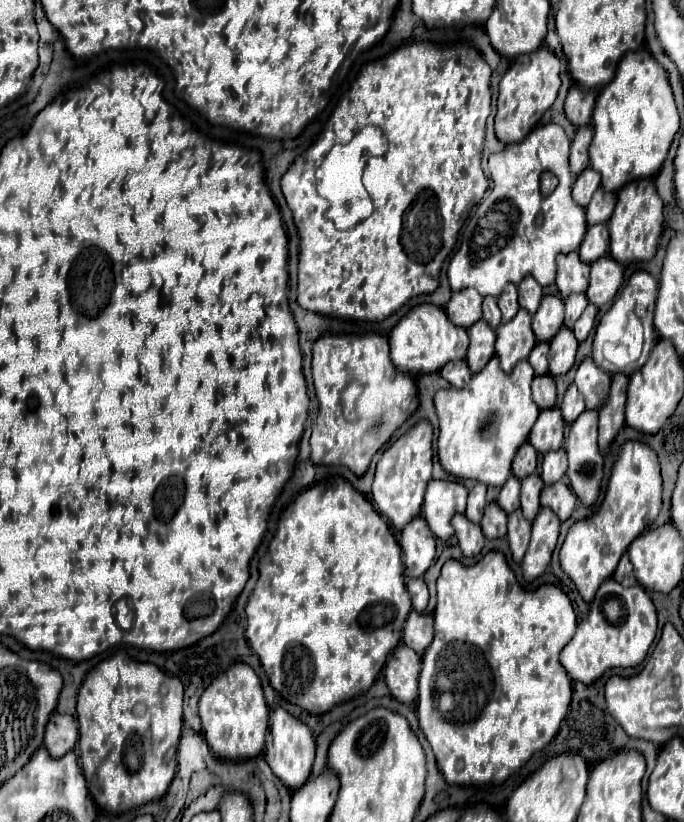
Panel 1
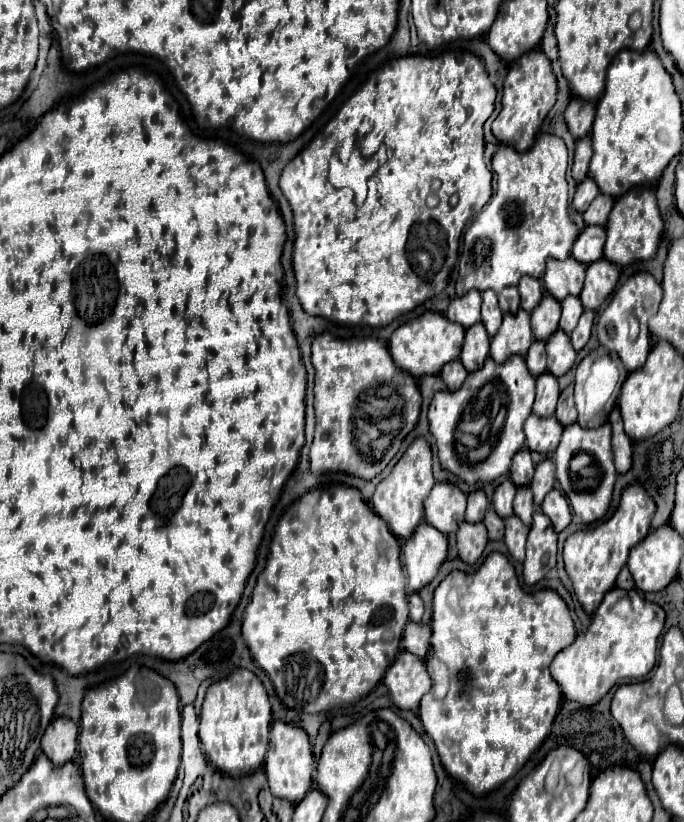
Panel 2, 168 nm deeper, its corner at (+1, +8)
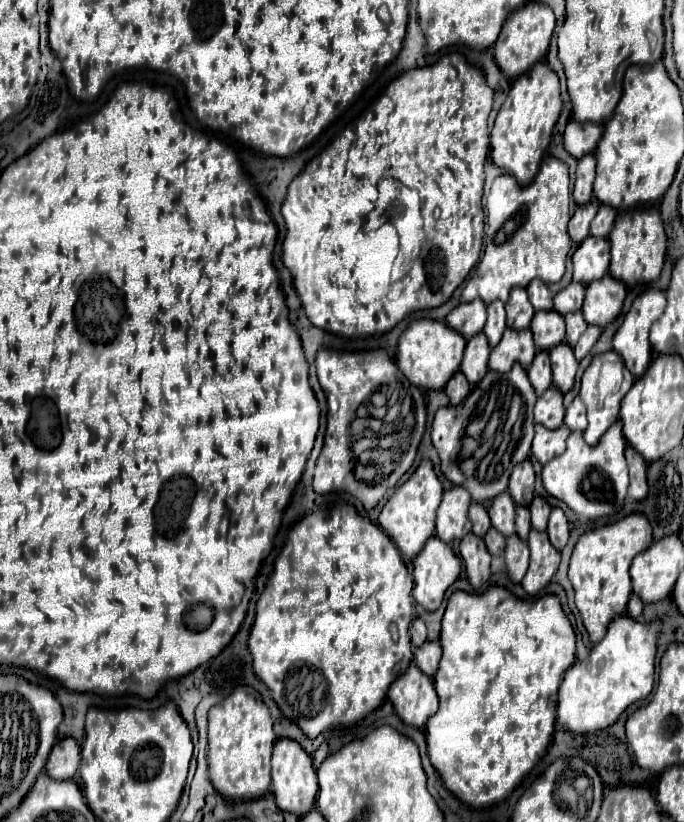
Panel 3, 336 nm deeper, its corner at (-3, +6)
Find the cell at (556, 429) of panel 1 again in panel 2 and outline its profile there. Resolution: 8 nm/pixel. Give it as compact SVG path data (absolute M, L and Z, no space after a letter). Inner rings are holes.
M530 414L524 422L524 434L526 434L526 446L540 454L552 454L562 438L562 424L556 420L556 416L540 418L536 414Z

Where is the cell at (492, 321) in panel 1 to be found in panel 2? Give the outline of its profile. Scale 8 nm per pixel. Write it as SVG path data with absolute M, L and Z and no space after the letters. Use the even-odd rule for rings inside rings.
M486 290L484 294L484 302L482 302L482 322L488 330L490 336L494 336L502 324L502 310L498 308L498 298L496 298L496 292L492 290Z

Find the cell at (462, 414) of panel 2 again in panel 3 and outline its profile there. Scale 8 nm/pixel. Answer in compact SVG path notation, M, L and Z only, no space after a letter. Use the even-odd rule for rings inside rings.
M514 366L504 374L488 370L484 380L472 388L460 406L440 408L432 424L432 444L442 460L444 476L452 484L464 486L478 504L494 500L498 494L506 492L512 468L524 462L530 454L534 438L534 404L536 392L528 382L526 370ZM468 460L476 462L476 466L466 466L464 462Z

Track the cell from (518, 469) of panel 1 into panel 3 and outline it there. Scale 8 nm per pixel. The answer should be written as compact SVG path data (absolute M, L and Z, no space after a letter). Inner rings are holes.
M524 460L522 464L518 464L510 476L510 486L508 492L514 498L516 504L520 506L530 506L532 498L534 498L534 468L530 464L530 460Z

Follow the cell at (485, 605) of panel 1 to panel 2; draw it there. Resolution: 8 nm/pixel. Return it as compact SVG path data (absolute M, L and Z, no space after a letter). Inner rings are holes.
M492 552L486 556L486 560L482 562L482 566L474 572L474 574L466 574L462 570L454 570L450 572L436 588L434 592L434 614L432 614L432 640L430 640L430 650L426 654L426 668L428 668L428 674L432 678L432 688L430 692L422 698L420 702L420 708L418 708L418 714L420 714L420 720L424 724L424 730L426 734L434 740L436 744L436 750L440 754L440 760L446 768L446 772L464 782L474 794L484 794L484 792L490 792L492 788L498 788L504 780L508 780L510 776L514 776L524 764L526 760L530 758L530 754L544 742L544 738L550 734L552 730L552 722L558 714L558 708L560 708L560 700L562 700L562 690L560 686L556 684L556 680L552 678L550 674L550 664L556 656L556 652L564 646L568 646L572 640L576 638L576 628L574 628L574 622L572 622L572 616L570 616L570 608L568 604L560 598L560 594L552 588L542 588L538 590L534 596L532 594L526 594L520 584L518 584L518 576L512 568L512 564L508 562L508 558L500 552Z

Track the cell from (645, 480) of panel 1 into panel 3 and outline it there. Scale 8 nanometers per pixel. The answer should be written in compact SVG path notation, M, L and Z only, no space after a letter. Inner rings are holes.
M630 514L614 524L598 526L586 534L580 536L568 570L568 580L574 588L574 604L582 616L584 628L588 630L590 642L598 644L608 624L626 614L628 600L632 594L632 582L630 582L630 562L636 554L644 552L652 544L652 528L648 526L648 520L642 514Z

